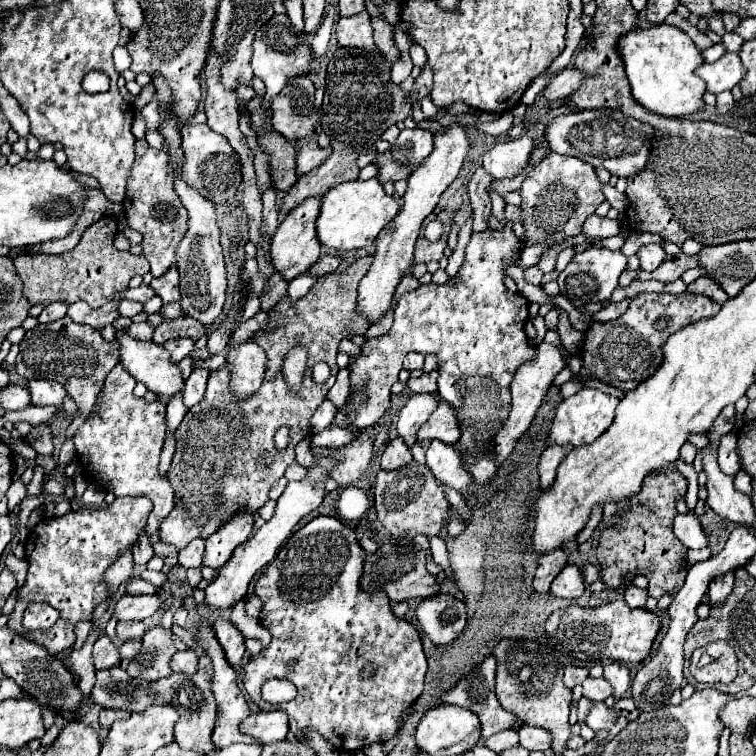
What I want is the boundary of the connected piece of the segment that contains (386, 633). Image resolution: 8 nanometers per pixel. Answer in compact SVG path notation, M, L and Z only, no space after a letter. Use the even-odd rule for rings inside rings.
M319 516L297 530L255 582L255 594L263 602L259 620L271 632L271 644L267 650L253 656L245 666L243 678L247 694L261 710L287 712L293 736L299 738L307 728L313 728L341 752L355 752L371 742L391 740L397 734L397 728L391 726L397 724L401 714L421 696L427 672L419 632L409 622L393 616L385 592L367 594L359 588L363 558L365 552L355 540L355 532L343 526L337 518ZM363 662L373 662L377 666L377 674L373 678L365 680L359 676ZM269 678L291 680L297 686L295 700L267 704L261 698L261 686Z

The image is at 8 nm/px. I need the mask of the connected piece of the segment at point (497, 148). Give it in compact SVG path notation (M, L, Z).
M523 134L523 138L517 140L499 142L489 152L483 154L483 168L495 180L511 178L519 174L519 170L527 164L533 148L535 140L527 134Z

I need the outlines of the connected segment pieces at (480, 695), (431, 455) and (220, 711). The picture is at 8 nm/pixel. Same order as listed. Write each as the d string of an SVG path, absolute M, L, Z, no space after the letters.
M487 656L479 668L471 670L461 684L441 696L441 702L469 708L481 720L481 734L489 738L501 730L513 730L515 716L501 708L495 696L495 658Z
M433 440L429 450L427 450L427 466L433 470L433 474L437 478L441 478L447 486L455 488L459 494L469 486L471 476L461 470L461 456L457 454L457 450L441 440Z
M201 622L197 636L199 636L199 642L201 642L201 646L205 648L205 652L211 656L211 660L213 660L213 670L215 670L215 674L213 674L213 694L215 694L215 700L217 700L217 724L215 724L213 736L211 736L215 748L225 748L225 746L235 744L235 742L247 742L247 744L257 742L257 740L253 740L253 738L249 738L249 736L245 736L245 734L239 732L241 720L247 718L251 712L247 710L247 700L245 700L243 692L239 690L239 686L237 686L237 682L235 682L235 670L227 664L225 654L223 654L221 646L219 646L219 642L217 642L217 638L215 638L213 628L211 628L207 622Z

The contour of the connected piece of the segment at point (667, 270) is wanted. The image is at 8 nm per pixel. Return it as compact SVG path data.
M661 242L661 246L665 248L665 262L653 270L653 272L639 272L637 280L639 282L645 282L645 280L659 280L659 282L673 282L677 278L681 278L683 272L687 272L689 268L695 268L697 266L697 256L685 256L681 252L681 248L677 244L671 244L671 242Z

